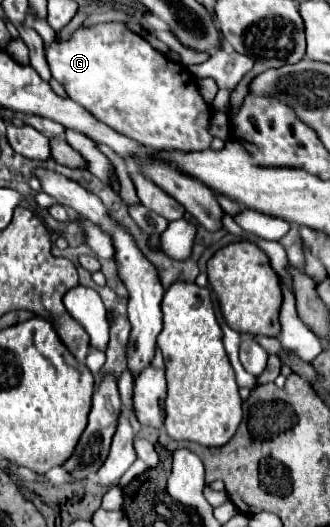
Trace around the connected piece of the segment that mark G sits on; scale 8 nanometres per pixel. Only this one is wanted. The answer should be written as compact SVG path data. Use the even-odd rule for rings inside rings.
M123 22L79 26L69 40L55 38L51 44L45 44L45 56L53 78L65 88L67 96L93 112L97 120L117 128L117 132L145 144L155 152L201 152L211 146L211 108L201 98L195 76L185 64L173 62L165 54L157 52L147 40L131 32Z

